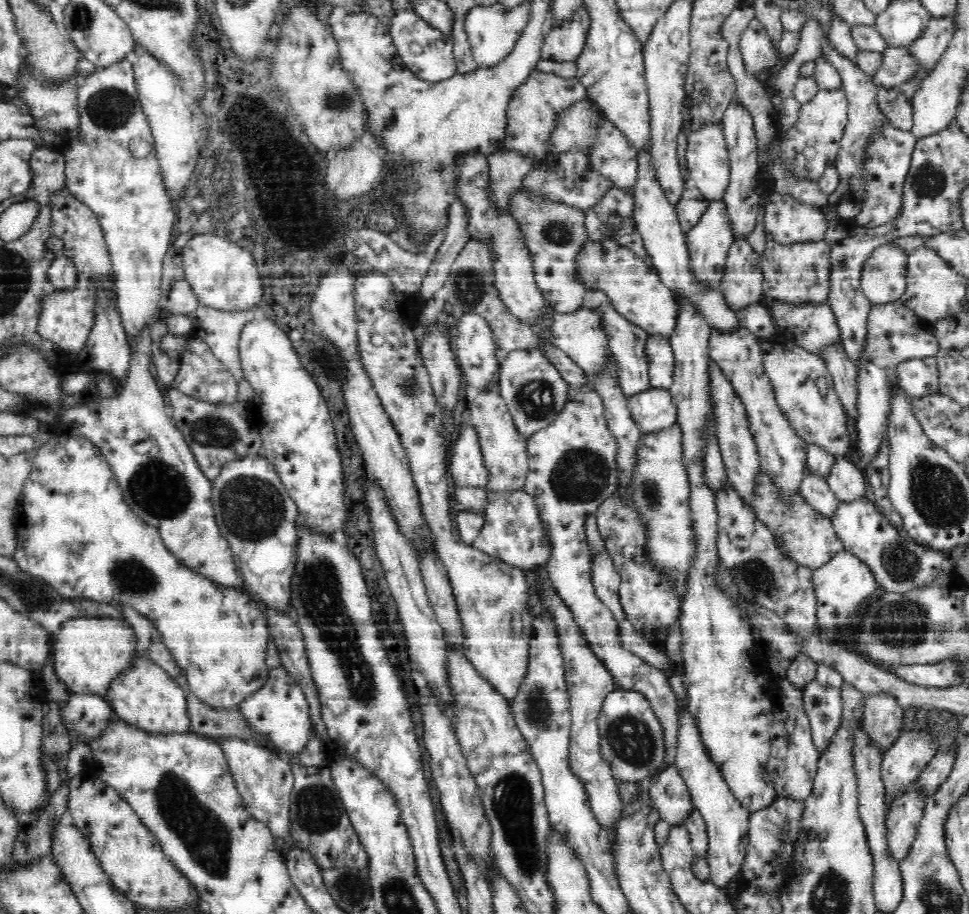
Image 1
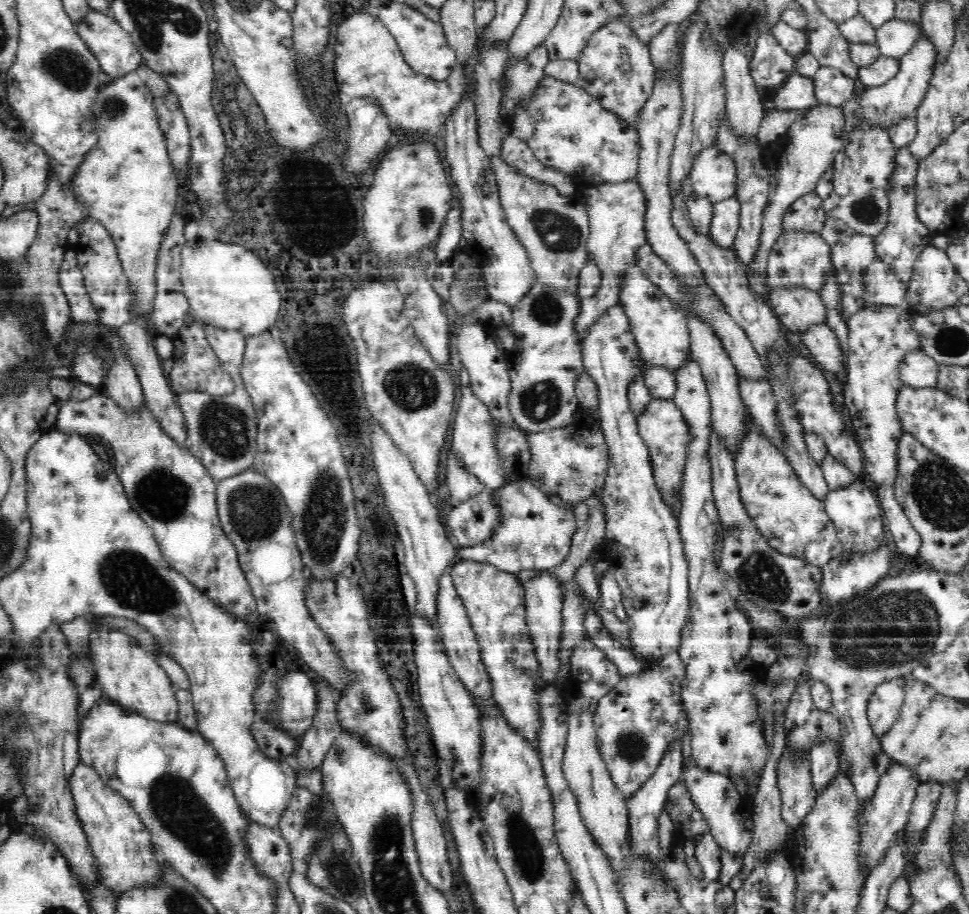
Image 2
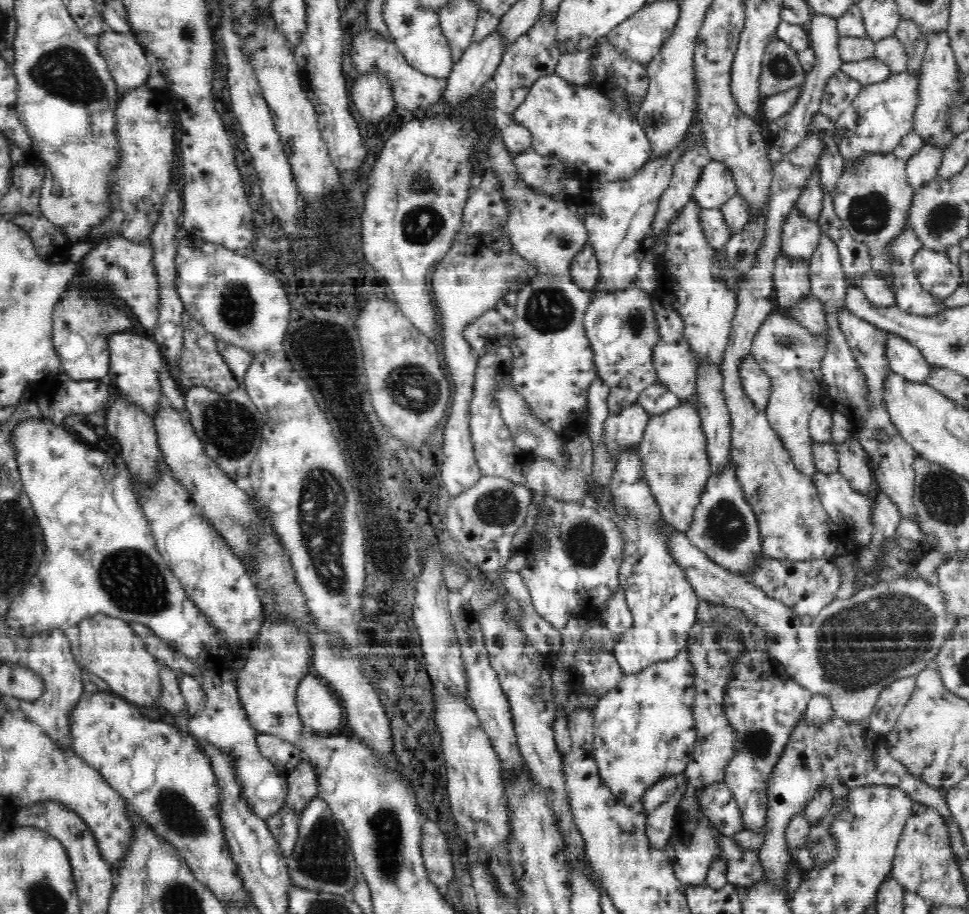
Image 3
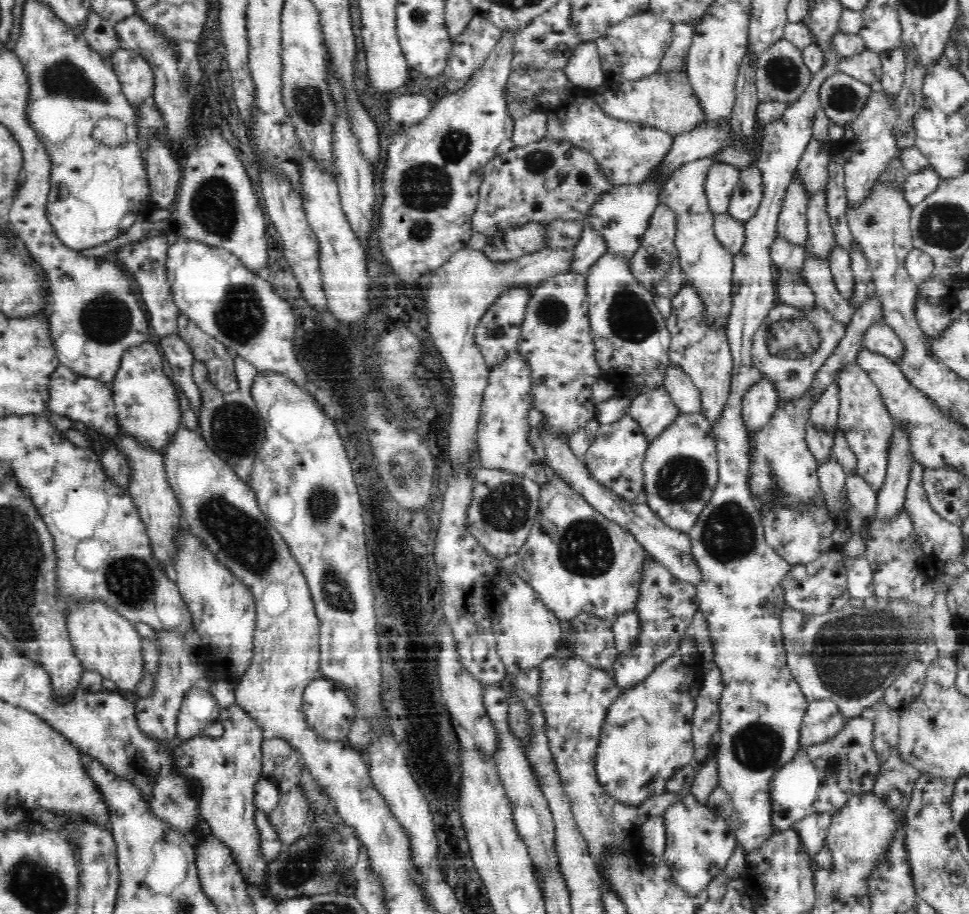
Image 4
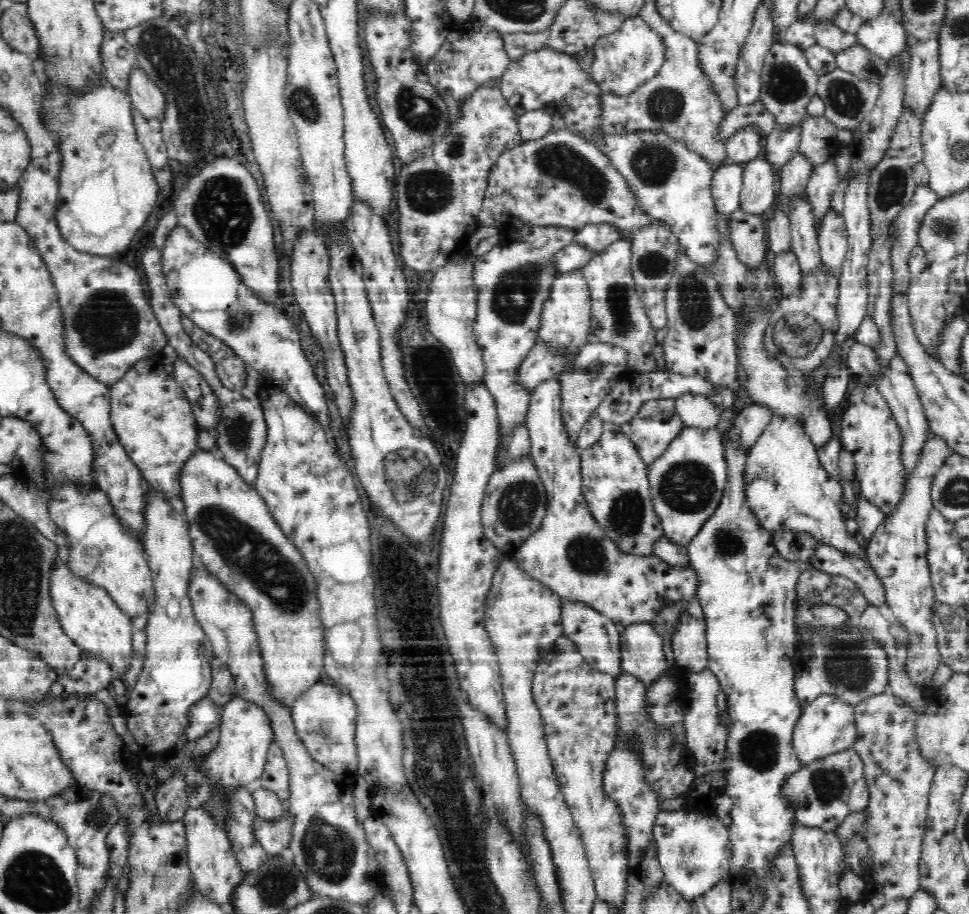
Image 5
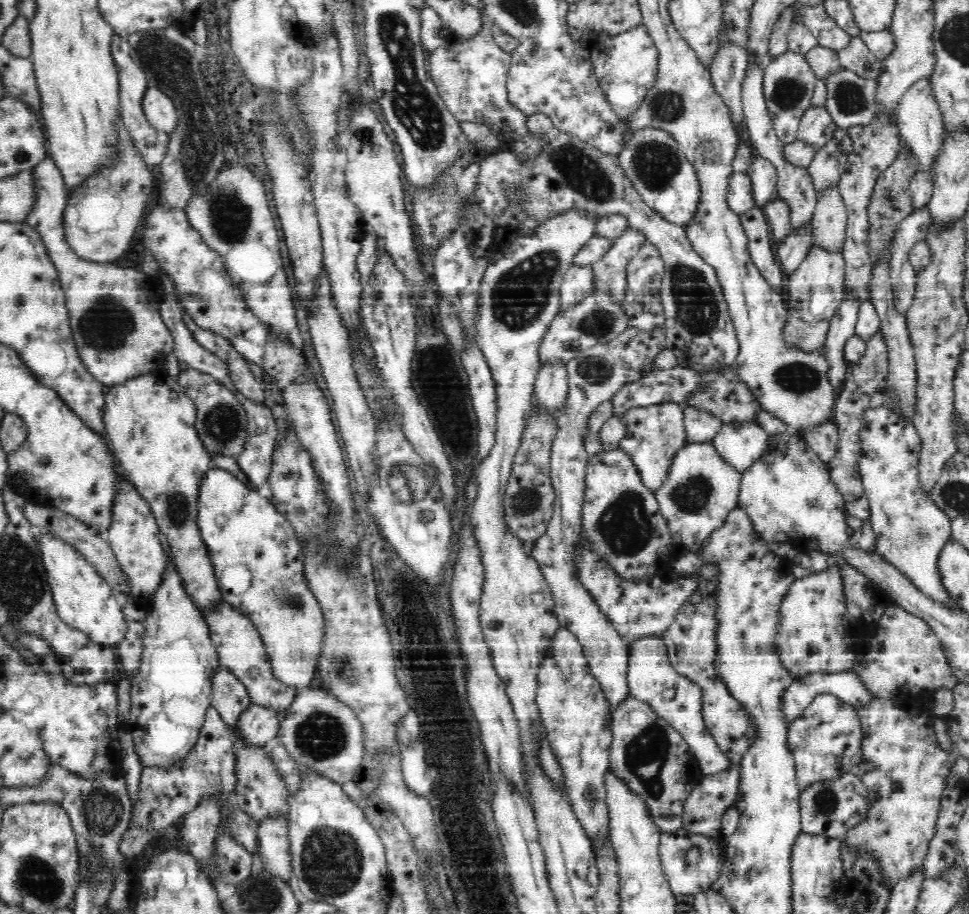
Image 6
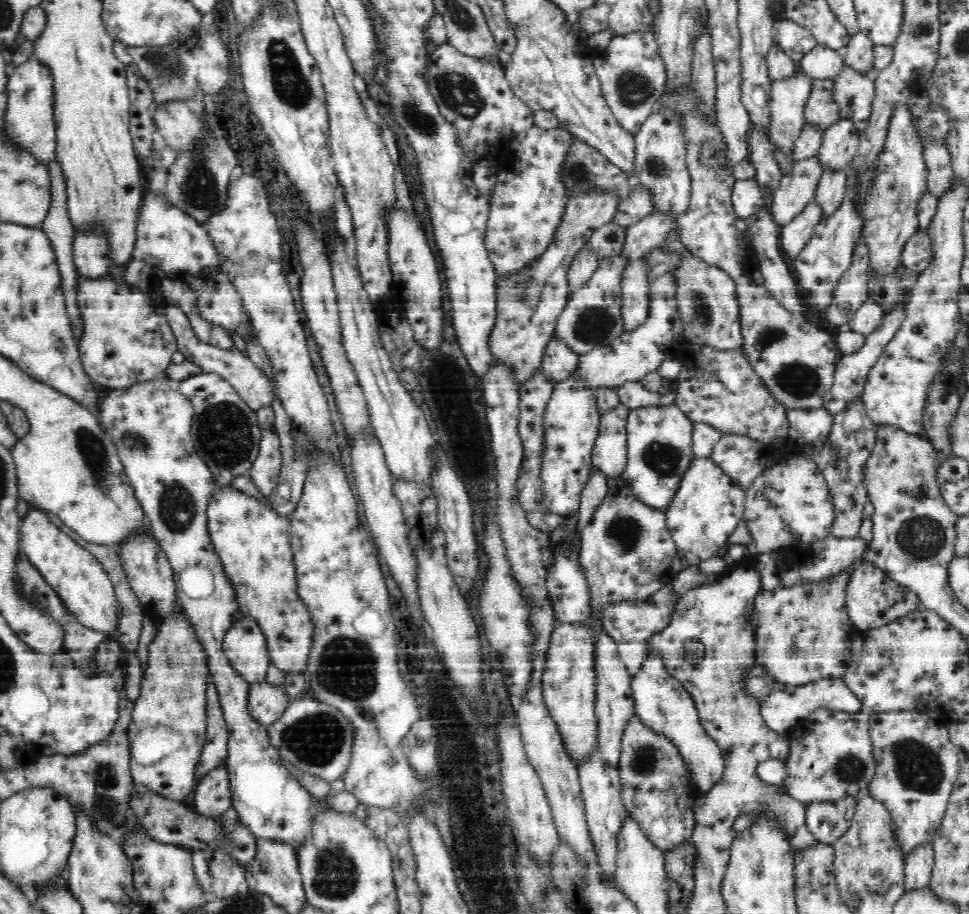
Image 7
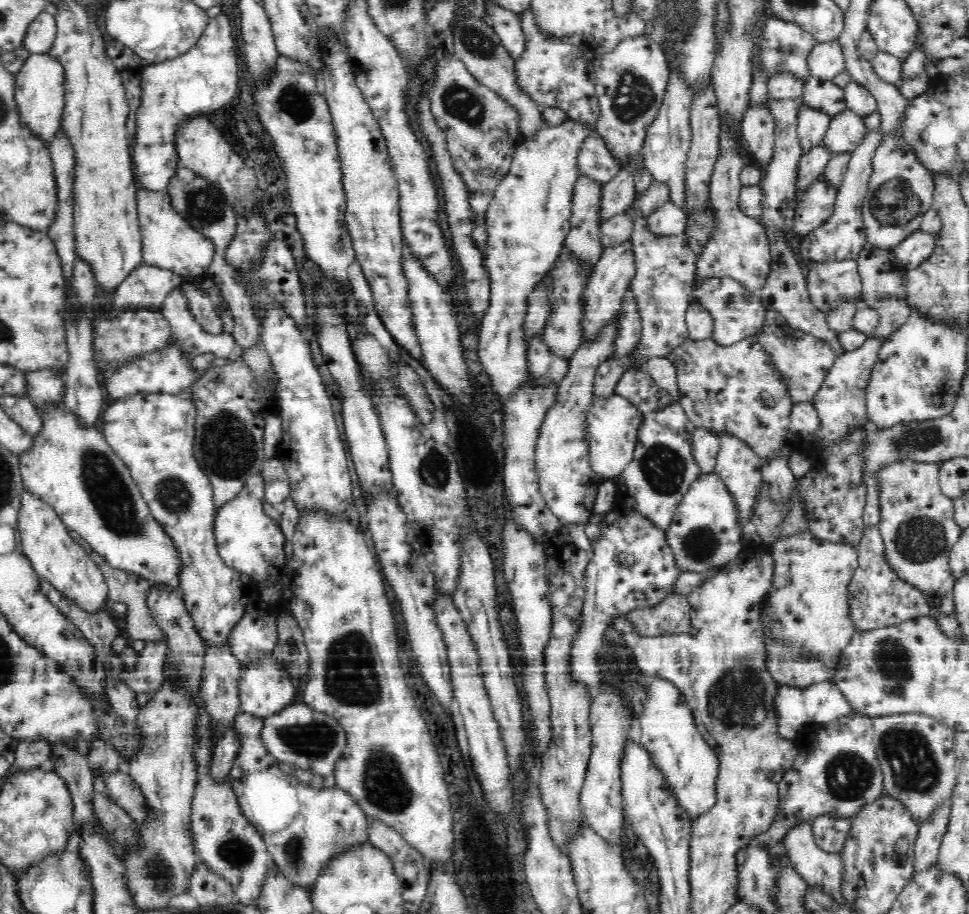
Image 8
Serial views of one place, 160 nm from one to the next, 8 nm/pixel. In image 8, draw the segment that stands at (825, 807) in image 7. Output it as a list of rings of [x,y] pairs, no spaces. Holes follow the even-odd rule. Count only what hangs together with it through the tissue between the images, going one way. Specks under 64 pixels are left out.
[[[821,816],[814,820],[810,827],[814,835],[814,842],[820,852],[826,852],[827,855],[846,852],[846,839],[852,828],[850,819]]]

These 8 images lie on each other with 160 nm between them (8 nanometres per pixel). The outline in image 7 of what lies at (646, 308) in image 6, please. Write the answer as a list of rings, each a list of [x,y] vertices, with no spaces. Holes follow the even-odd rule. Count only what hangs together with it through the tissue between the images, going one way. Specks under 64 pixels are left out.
[[[636,259],[625,270],[621,282],[622,332],[636,330],[648,316],[650,297],[646,290],[646,271],[642,268],[642,259]]]

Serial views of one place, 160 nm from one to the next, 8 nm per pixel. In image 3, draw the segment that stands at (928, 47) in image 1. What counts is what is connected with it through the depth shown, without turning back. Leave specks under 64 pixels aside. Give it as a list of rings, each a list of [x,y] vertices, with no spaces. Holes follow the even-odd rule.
[[[910,73],[890,75],[888,79],[879,83],[865,85],[855,101],[835,119],[835,129],[832,132],[842,157],[843,173],[856,172],[861,162],[870,155],[893,154],[904,135],[912,132],[912,114],[918,104],[918,87],[916,77]]]

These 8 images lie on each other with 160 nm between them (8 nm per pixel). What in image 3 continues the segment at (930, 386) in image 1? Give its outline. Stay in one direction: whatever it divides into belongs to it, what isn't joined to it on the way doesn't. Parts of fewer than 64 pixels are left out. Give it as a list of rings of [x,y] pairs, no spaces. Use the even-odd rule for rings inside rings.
[[[896,334],[884,336],[884,357],[889,370],[913,382],[923,383],[924,377],[933,371],[918,347]]]

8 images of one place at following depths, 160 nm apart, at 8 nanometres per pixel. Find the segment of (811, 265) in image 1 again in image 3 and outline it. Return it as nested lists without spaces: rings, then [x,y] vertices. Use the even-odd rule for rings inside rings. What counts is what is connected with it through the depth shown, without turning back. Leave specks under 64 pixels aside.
[[[794,206],[782,224],[781,250],[790,256],[808,260],[820,232],[817,221],[810,220],[807,214]]]

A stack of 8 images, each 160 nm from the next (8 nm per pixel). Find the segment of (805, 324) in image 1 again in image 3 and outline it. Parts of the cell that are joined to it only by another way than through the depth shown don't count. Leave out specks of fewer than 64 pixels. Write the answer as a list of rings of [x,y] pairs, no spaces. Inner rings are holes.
[[[781,248],[774,256],[773,285],[782,310],[788,311],[794,300],[811,292],[809,268],[808,260],[785,254]]]

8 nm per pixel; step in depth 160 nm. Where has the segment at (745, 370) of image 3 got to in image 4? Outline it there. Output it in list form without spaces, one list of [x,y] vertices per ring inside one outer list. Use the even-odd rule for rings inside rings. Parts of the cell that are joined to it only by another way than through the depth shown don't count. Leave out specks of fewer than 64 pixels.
[[[763,379],[758,386],[752,387],[749,395],[742,402],[742,422],[750,435],[762,430],[772,418],[780,404],[780,395],[771,384]]]

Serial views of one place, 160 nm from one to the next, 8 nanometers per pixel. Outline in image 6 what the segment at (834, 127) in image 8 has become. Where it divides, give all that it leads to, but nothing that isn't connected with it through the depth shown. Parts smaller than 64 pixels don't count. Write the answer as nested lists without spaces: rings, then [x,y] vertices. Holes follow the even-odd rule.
[[[838,127],[834,131],[834,136],[817,150],[815,157],[806,166],[817,190],[839,182],[846,171],[847,158],[853,151],[853,144],[848,129]]]

